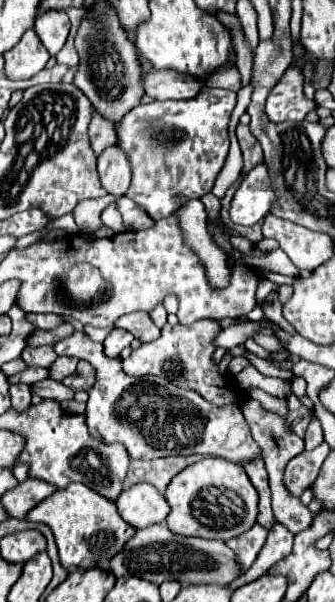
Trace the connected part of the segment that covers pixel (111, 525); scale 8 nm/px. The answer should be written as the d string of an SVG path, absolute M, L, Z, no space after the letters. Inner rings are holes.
M69 484L67 488L53 492L49 498L45 498L27 514L27 520L51 526L59 548L61 566L65 570L69 568L109 570L111 558L119 554L125 548L125 542L129 542L129 538L133 538L133 534L137 532L137 528L129 526L117 514L115 502L109 502L109 498L101 498L101 494L89 490L89 486L85 484Z

